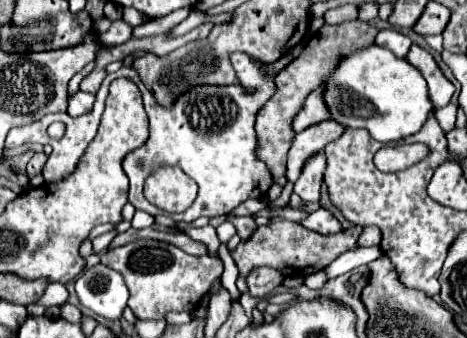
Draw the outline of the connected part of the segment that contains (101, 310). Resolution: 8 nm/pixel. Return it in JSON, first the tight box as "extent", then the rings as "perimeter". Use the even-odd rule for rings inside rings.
{"extent":[76,264,128,320],"perimeter":[[[96,264],[76,280],[76,294],[82,306],[108,320],[120,318],[128,300],[122,276],[104,264]]]}

